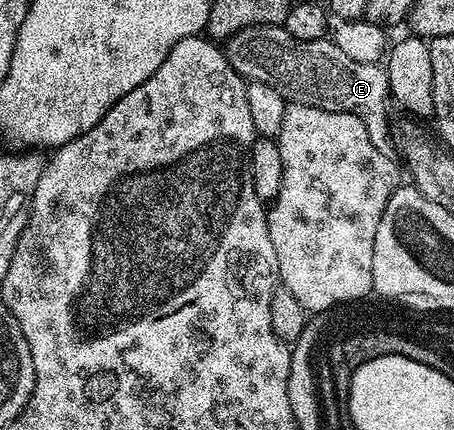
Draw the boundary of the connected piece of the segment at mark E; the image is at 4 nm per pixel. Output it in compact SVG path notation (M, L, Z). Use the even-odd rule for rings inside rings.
M252 26L242 28L234 33L223 44L224 56L230 65L246 81L270 85L288 103L301 103L327 111L341 111L356 115L366 125L366 133L370 133L370 141L376 148L387 152L390 147L390 122L388 123L388 103L390 107L390 92L388 89L388 72L379 62L363 63L346 57L331 38L318 41L298 41L286 33L281 26Z

